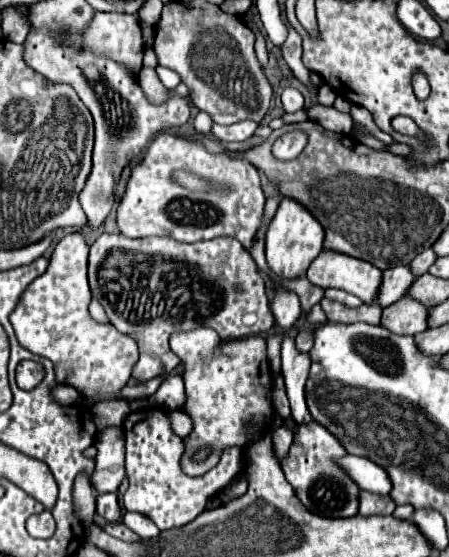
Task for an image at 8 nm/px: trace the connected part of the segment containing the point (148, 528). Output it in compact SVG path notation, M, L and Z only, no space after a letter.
M125 512L123 522L127 528L131 528L135 534L139 534L141 538L155 538L159 534L159 528L153 524L153 520L149 520L147 516L141 516L139 512Z

